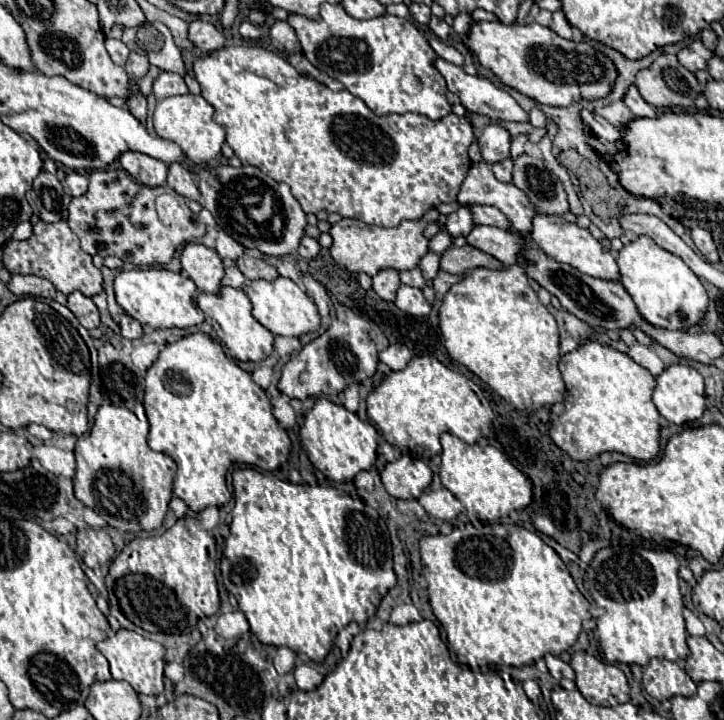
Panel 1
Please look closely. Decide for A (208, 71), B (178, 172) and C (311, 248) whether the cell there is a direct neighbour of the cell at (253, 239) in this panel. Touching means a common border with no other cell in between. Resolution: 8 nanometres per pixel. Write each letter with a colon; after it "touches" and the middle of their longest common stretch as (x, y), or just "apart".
A: touches (264, 172)
B: touches (198, 186)
C: touches (299, 243)

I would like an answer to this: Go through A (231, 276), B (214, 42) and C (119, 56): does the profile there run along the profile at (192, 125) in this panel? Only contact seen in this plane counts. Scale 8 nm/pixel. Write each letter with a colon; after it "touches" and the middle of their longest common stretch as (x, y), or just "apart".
A: apart
B: apart
C: apart

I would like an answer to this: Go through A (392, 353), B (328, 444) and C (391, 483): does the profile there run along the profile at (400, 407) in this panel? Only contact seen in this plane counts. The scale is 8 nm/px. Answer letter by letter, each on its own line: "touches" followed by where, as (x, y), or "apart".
A: touches (405, 365)
B: touches (375, 427)
C: touches (409, 454)

